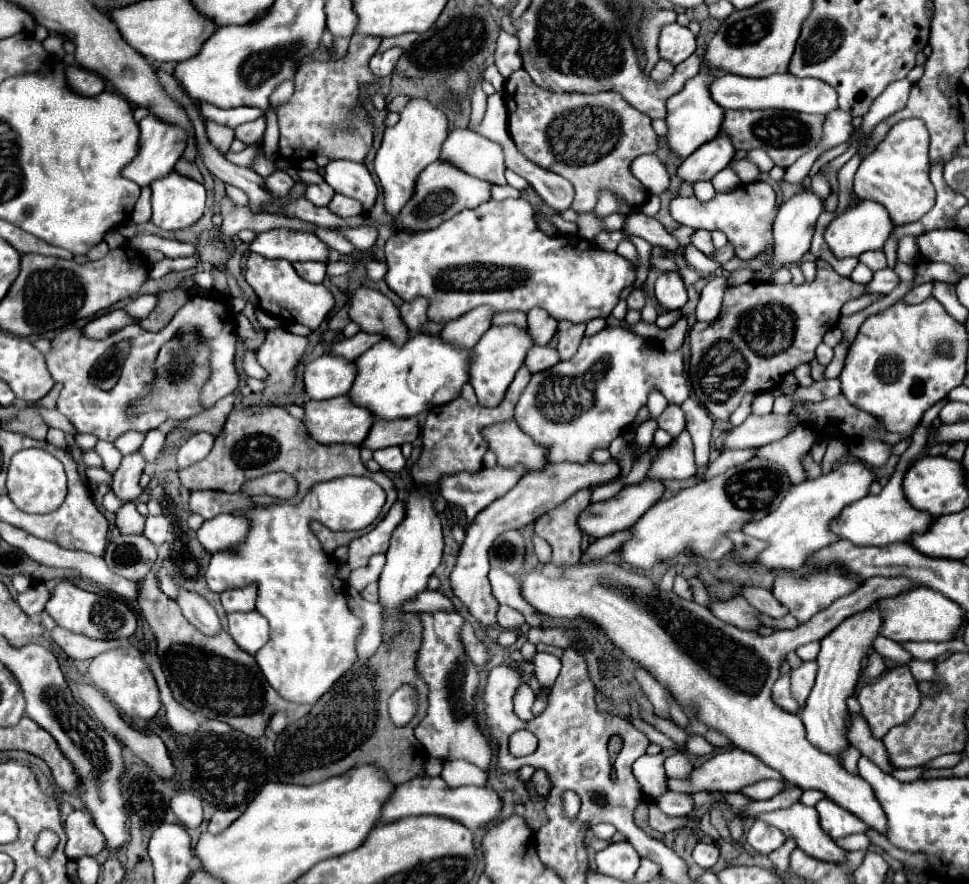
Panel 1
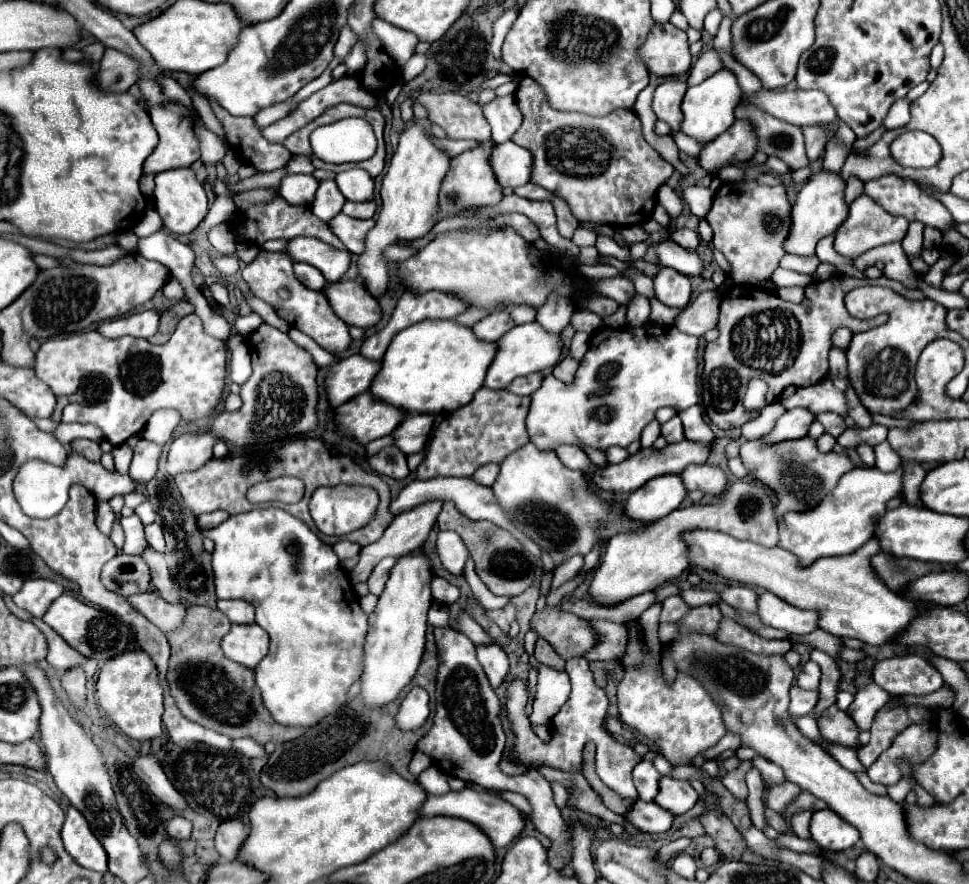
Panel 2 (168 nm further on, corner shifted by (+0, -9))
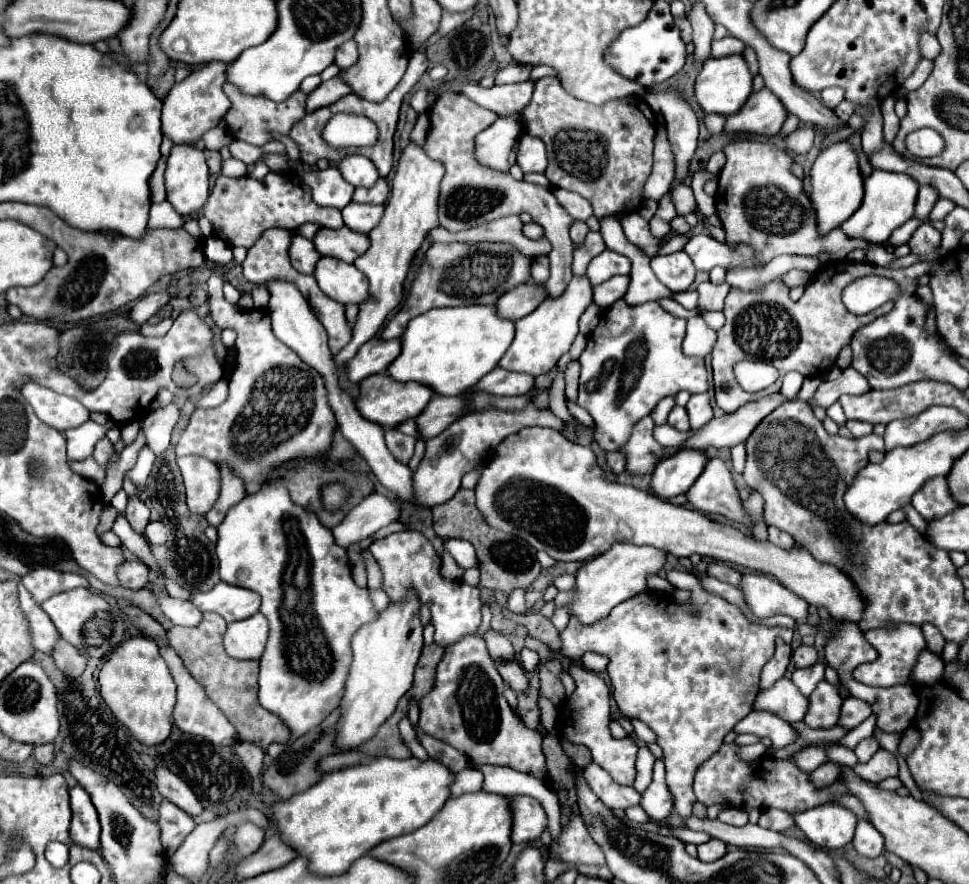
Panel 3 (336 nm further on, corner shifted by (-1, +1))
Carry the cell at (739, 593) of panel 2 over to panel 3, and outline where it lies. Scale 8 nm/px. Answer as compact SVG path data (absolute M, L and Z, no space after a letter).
M712 562L708 566L708 574L714 576L714 578L718 578L718 580L722 580L722 582L728 582L728 584L732 584L736 588L742 582L742 574L736 568L732 568L730 564L724 564L724 562Z

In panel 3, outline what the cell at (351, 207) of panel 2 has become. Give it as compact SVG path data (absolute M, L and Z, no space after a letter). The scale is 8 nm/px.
M380 178L372 188L356 188L352 202L366 202L366 204L384 204L388 198L388 184Z

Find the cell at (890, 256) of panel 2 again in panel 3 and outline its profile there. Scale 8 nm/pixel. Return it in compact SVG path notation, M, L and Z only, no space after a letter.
M908 220L906 224L902 224L900 228L896 228L892 234L890 234L890 238L888 238L888 242L890 242L890 246L900 246L900 244L906 244L908 240L910 240L910 236L914 234L914 230L920 226L922 222L920 220Z

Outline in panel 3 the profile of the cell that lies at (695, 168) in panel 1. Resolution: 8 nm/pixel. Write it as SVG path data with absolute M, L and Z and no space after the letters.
M764 88L760 92L750 94L742 110L726 118L724 132L728 134L758 134L758 136L774 136L780 132L786 120L786 108L774 94Z

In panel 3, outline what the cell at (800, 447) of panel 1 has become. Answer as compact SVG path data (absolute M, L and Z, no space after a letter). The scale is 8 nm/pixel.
M738 444L732 448L732 466L736 472L742 472L744 468L744 460L746 460L746 450L744 450L744 444Z

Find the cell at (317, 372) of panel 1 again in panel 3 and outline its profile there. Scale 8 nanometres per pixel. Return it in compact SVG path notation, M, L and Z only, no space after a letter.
M372 338L370 342L362 344L358 354L346 362L346 378L352 384L362 382L372 374L380 374L388 368L388 364L400 354L398 340L380 340Z

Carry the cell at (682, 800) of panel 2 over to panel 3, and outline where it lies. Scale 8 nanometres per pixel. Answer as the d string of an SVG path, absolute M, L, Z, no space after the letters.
M662 760L654 764L654 780L642 794L642 808L652 820L664 820L674 806L674 796L666 786L666 768Z

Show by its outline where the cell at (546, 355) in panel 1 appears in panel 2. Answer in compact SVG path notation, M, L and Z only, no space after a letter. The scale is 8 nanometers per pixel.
M529 374L529 376L523 376L523 378L517 378L513 380L505 390L517 394L517 396L531 396L543 382L543 374Z

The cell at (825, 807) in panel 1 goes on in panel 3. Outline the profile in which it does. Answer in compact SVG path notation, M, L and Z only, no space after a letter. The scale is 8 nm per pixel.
M822 804L810 810L792 814L794 824L808 836L808 840L826 850L846 846L856 830L858 818L852 810L838 804Z

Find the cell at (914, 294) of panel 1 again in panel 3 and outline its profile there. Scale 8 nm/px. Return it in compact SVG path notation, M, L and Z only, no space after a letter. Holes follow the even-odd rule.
M838 260L838 262L826 262L820 266L824 270L816 272L812 282L806 286L804 296L794 302L788 296L788 286L784 282L768 282L754 290L740 290L730 288L726 296L724 316L726 324L718 330L718 340L712 350L712 370L714 370L714 398L718 408L724 412L734 412L742 404L770 396L770 392L780 392L782 378L790 370L798 370L802 376L822 376L826 374L838 358L838 352L844 344L850 342L852 334L864 326L874 322L878 316L884 316L892 310L892 304L884 304L876 308L874 312L868 312L864 316L856 316L846 310L842 304L842 290L856 278L868 276L868 274L884 274L886 278L896 280L904 292L914 294L918 288L918 278L922 274L928 274L932 270L932 262L920 262L908 268L880 268L868 262L850 262L850 260ZM740 360L760 360L768 362L778 368L780 378L766 390L758 394L746 394L736 376L734 376L734 364Z

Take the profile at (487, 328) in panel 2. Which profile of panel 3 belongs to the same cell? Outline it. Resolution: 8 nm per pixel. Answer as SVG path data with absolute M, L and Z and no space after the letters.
M520 284L514 290L502 294L502 298L498 298L496 308L498 308L498 316L506 318L506 320L520 320L526 314L530 314L542 300L546 298L544 288L534 286L534 284Z

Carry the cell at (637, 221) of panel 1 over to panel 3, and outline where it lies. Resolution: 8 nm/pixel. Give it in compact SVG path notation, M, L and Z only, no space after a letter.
M698 234L688 240L684 252L692 258L696 270L710 272L714 266L734 268L734 266L752 266L752 250L748 246L730 248L726 242L718 242L712 236Z

